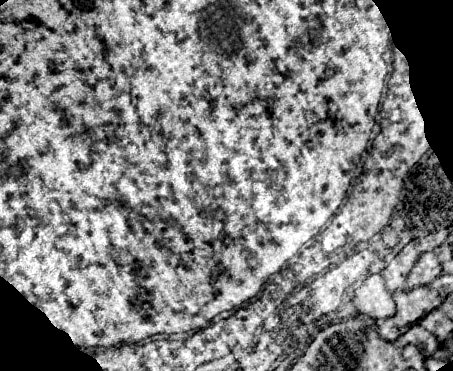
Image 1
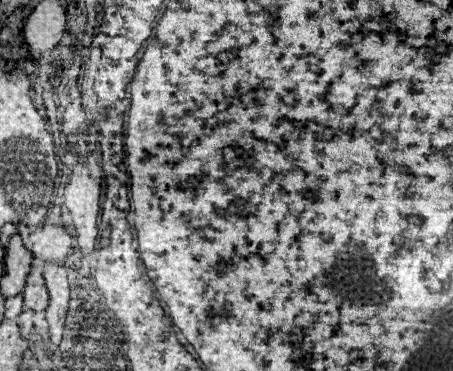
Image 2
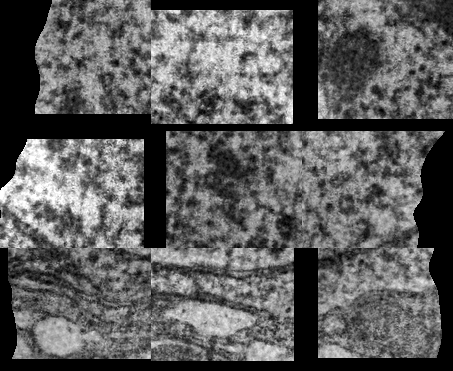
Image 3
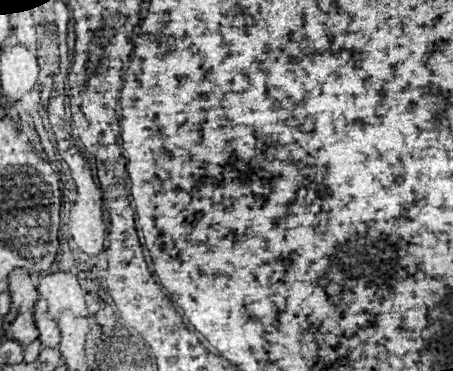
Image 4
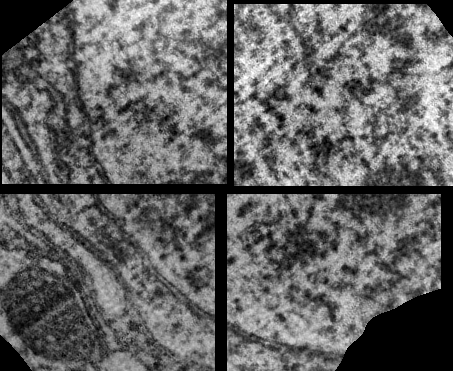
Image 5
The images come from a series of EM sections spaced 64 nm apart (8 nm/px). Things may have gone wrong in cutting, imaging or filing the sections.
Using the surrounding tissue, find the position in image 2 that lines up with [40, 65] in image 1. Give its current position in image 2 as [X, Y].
[436, 110]

